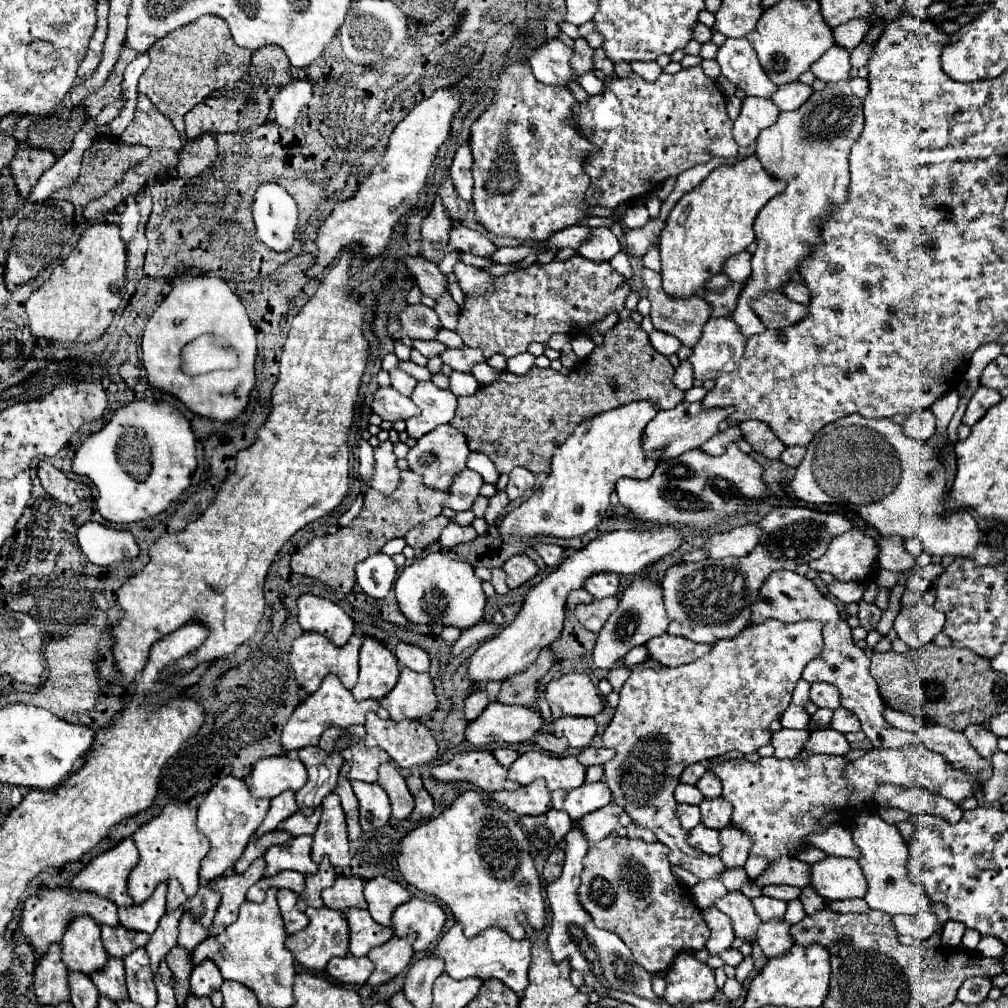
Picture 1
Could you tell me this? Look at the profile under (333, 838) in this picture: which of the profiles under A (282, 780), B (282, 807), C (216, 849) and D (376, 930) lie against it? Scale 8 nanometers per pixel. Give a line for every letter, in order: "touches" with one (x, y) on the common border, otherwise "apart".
A: apart
B: apart
C: apart
D: apart

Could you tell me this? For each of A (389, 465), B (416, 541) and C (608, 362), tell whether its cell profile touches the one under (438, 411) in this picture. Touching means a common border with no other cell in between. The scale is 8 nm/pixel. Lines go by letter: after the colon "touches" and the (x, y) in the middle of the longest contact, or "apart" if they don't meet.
A: apart
B: apart
C: touches (455, 410)

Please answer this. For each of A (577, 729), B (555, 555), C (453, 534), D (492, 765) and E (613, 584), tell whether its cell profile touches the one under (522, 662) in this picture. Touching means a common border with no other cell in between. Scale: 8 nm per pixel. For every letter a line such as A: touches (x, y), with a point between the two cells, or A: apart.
A: apart
B: touches (559, 565)
C: apart
D: apart
E: touches (602, 572)

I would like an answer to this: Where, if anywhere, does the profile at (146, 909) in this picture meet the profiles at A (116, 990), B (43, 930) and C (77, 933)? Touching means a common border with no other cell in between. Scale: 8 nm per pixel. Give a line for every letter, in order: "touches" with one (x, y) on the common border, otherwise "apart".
A: apart
B: touches (118, 915)
C: apart

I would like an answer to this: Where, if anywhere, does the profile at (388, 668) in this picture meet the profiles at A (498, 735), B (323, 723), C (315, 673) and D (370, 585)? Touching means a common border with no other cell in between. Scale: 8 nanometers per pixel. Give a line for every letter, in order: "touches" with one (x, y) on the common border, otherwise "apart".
A: apart
B: touches (361, 700)
C: touches (358, 663)
D: apart

